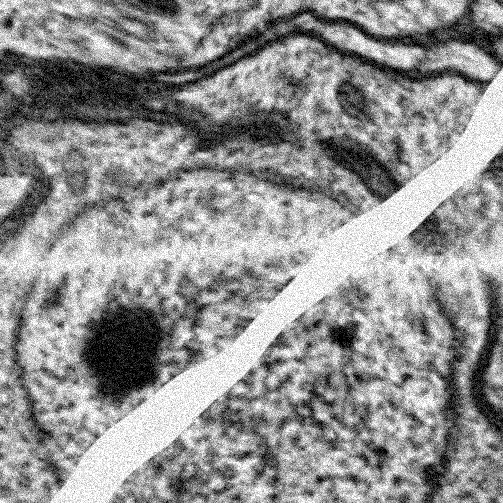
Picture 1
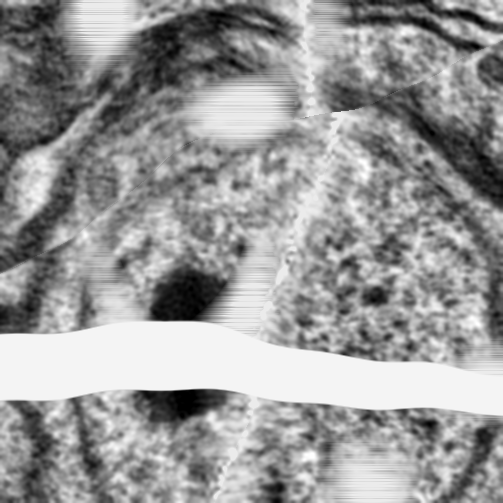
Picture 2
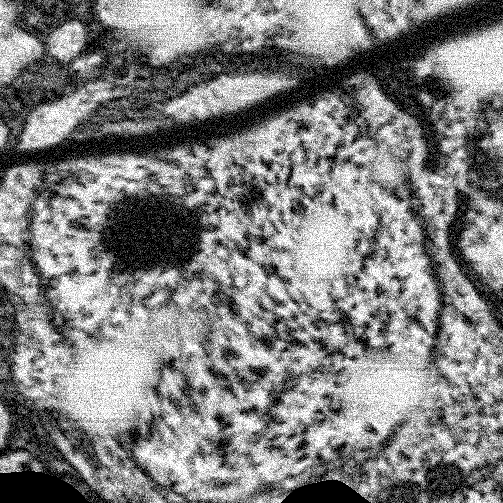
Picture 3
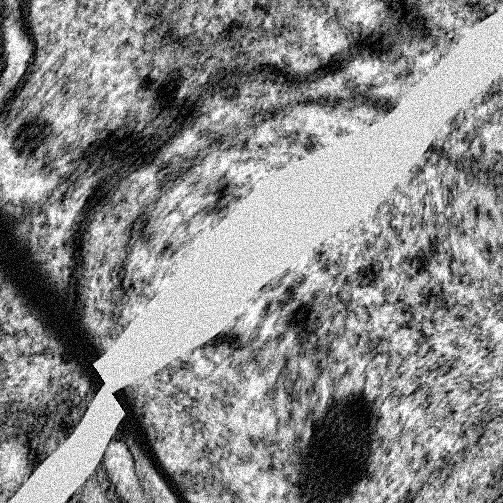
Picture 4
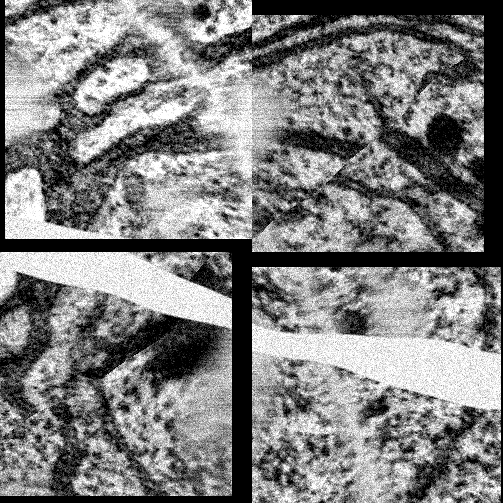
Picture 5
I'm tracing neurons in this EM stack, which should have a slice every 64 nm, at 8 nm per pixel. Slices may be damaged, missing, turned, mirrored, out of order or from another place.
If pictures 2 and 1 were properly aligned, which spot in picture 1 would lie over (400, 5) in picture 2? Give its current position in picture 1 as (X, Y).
(291, 21)

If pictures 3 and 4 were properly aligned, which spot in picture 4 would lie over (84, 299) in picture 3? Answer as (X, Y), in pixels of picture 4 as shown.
(387, 491)

